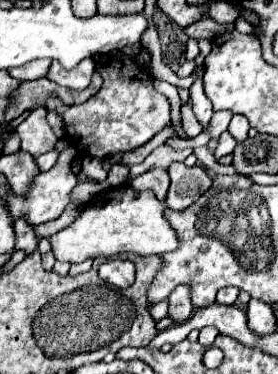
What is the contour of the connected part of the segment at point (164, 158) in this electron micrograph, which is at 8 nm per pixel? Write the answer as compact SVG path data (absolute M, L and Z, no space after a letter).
M163 144L161 148L153 150L153 152L145 158L145 162L135 164L135 166L131 166L131 168L129 168L129 182L131 182L133 178L141 176L143 172L151 170L151 168L169 168L173 162L183 162L183 160L185 160L191 152L193 152L191 148L177 152L177 150L173 150L173 148L169 148L169 146L165 146L165 144Z

